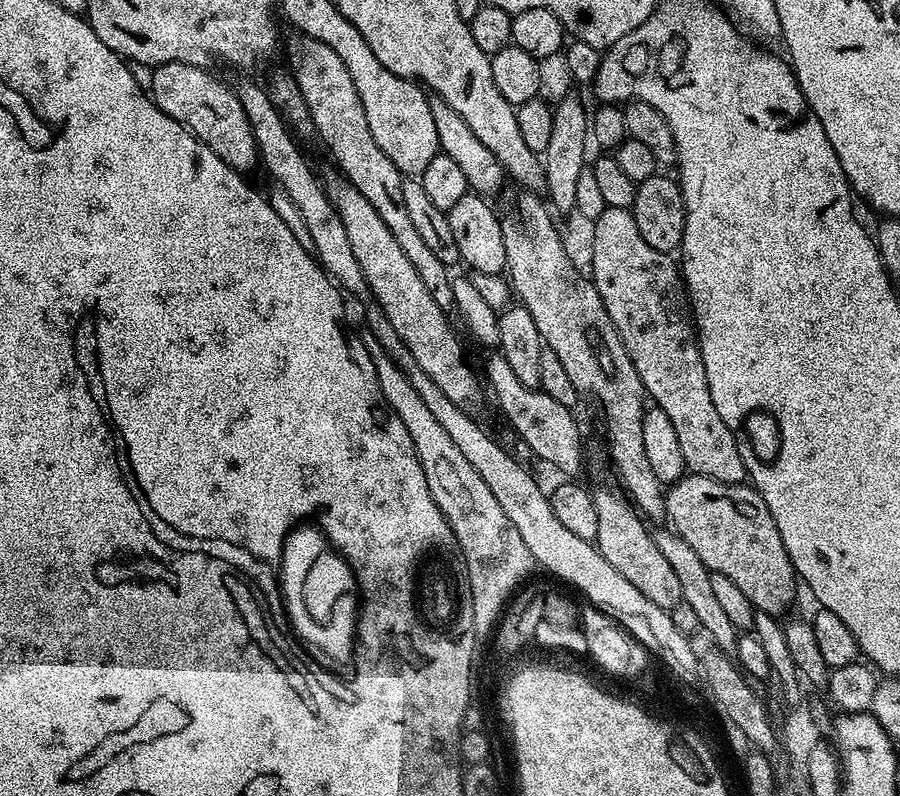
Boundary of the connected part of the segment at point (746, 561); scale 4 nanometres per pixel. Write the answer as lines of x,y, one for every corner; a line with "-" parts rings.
685,474
667,489
666,510
668,511
666,520
670,525
671,531
682,537
686,542
690,542
690,547
694,550
694,554
698,554
698,558
702,558
702,562
708,567
709,572
721,572
722,574
726,574
726,578
730,578
730,582
734,582
734,586
738,586
738,590
742,590
742,594
746,594
746,598
750,598
750,602
755,611
765,612
777,618
783,617
782,614
787,610
788,603
796,596
798,577
794,566
790,562
790,554
786,554
786,546
782,546
782,534
778,534
778,526
774,526
774,514
770,514
770,510
766,510
766,502
762,502
762,494
758,494
755,488
749,486
747,483
723,484
714,478

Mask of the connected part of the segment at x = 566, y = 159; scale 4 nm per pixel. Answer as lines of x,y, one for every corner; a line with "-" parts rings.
576,94
568,95
564,100
554,104
552,110
554,127
550,130
550,142
542,154
544,188
546,193
548,192
546,200
557,213
559,213
558,211
570,212
570,214
576,212
578,178
589,159
590,112
589,109
584,109
583,102
576,96

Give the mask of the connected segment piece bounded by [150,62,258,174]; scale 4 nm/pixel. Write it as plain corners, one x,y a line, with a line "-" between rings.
170,62
159,65
153,74
153,88
150,93
153,102
160,107
170,118
174,118
183,128
188,129
200,143
210,146
222,162
241,174
248,174
252,167
257,167
258,153
254,134
250,130
250,122
246,118
246,110
242,110
242,102
238,99
231,87
227,88
222,81
207,68
190,66
186,62

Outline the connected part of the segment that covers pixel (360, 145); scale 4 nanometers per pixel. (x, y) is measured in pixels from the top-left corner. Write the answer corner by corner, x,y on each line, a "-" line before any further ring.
296,34
293,37
288,44
288,60
292,63
290,71
298,90
302,90
302,98
306,98
306,110
310,110
315,135
320,135
321,142
328,147
328,152
332,155
333,162
341,168
337,169
344,179
356,187
358,194
362,194
362,198
366,198
366,202
370,202
374,210
378,210
382,222
386,222
390,234
394,234
398,246
402,246
406,258
410,258
414,271
422,278
422,283
433,296
434,302
438,302
438,306
446,310
455,309
453,273
448,273
451,272
449,265
443,264
426,247
425,240
412,225
402,194
405,177
396,169
394,162
390,162
390,158
382,154
378,142
374,142
374,134
370,134
370,125
366,122
366,110
362,110
362,98
358,98
350,70
346,70
342,58
338,58
338,54
330,50
330,46
309,36

